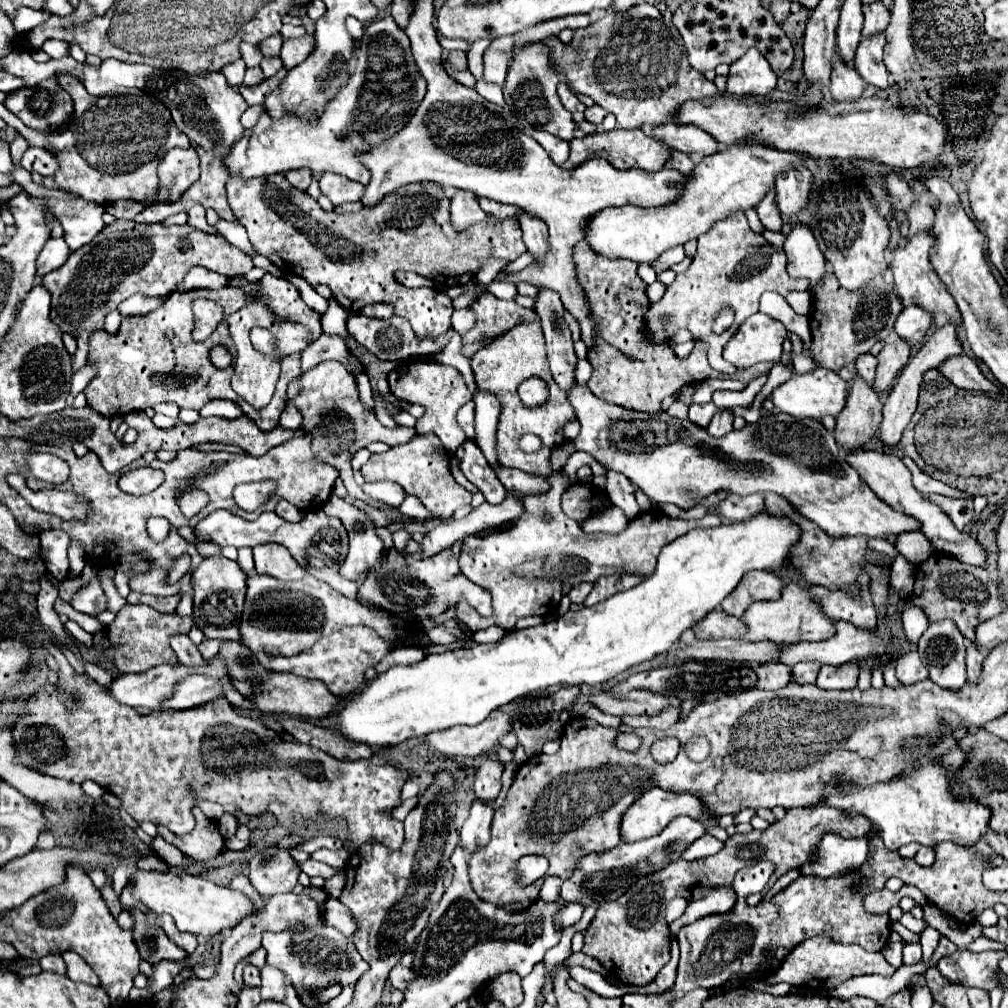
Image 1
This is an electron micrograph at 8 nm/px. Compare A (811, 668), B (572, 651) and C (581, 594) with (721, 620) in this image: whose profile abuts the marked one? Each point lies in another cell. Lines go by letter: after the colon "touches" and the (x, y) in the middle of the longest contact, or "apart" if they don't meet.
A: apart
B: touches (704, 616)
C: apart

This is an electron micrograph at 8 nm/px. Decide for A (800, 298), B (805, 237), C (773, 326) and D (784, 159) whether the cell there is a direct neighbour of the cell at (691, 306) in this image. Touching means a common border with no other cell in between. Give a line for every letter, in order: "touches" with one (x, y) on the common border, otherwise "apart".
A: touches (795, 290)
B: touches (790, 274)
C: touches (739, 326)
D: touches (719, 218)

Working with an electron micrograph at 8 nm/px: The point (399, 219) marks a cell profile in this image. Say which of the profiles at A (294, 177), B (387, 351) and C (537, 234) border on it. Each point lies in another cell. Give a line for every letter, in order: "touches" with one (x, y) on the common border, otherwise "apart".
A: touches (292, 184)
B: touches (412, 328)
C: touches (522, 235)

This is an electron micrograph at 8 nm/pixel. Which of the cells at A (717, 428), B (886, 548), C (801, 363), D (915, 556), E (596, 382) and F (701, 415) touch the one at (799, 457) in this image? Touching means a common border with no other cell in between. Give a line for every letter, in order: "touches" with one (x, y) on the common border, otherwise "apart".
A: touches (717, 436)
B: touches (876, 538)
C: apart
D: touches (909, 532)
E: touches (619, 404)
F: touches (696, 424)

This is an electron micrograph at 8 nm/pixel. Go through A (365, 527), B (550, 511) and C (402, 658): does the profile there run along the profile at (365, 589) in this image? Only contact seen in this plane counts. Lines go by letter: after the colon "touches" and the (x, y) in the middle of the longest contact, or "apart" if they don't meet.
A: touches (372, 568)
B: touches (476, 584)
C: apart

